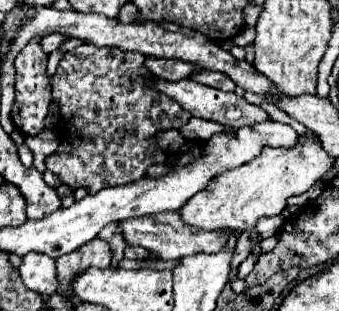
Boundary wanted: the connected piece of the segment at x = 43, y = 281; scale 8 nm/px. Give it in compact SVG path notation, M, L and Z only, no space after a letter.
M27 253L19 265L19 273L27 289L41 295L53 295L57 291L55 259L43 257L43 253Z

